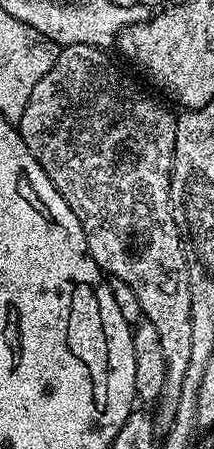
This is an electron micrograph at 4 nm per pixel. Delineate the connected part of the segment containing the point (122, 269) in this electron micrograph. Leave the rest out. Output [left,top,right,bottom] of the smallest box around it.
[19,45,191,431]

